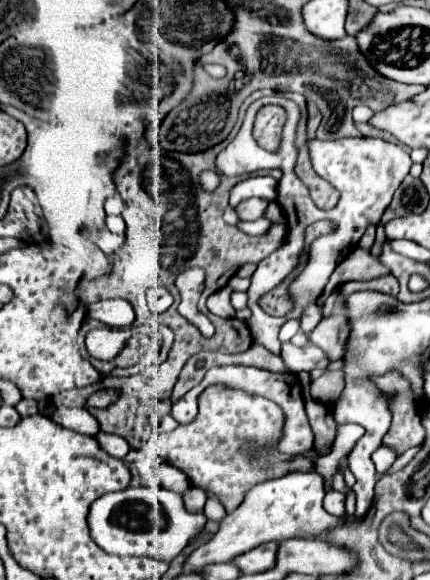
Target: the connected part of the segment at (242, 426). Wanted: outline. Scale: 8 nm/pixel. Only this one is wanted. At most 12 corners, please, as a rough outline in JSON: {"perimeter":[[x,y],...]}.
{"perimeter":[[223,386],[187,426],[159,436],[159,458],[233,512],[257,482],[311,470],[267,450],[283,412]]}

